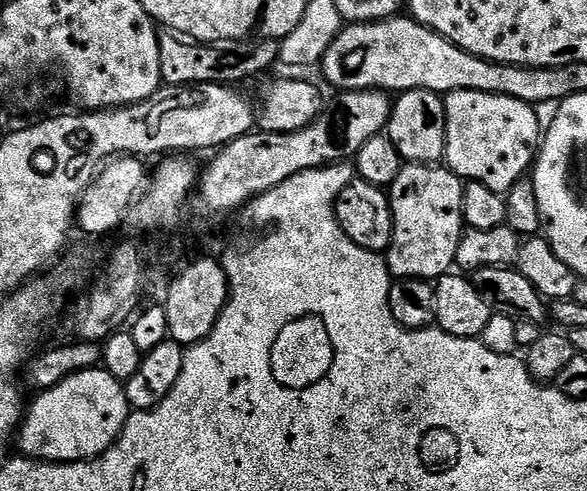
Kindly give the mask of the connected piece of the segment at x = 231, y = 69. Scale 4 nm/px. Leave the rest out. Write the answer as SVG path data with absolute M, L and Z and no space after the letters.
M162 29L159 40L159 68L161 81L167 86L188 86L194 82L224 82L242 84L248 78L269 70L279 62L281 42L276 38L259 38L232 42L195 42Z

